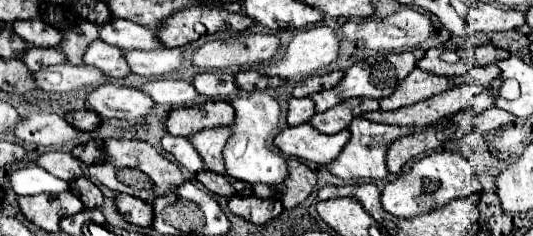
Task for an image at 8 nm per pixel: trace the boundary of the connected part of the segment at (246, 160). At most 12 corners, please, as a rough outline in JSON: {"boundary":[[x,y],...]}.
{"boundary":[[265,92],[231,100],[223,148],[231,178],[281,184],[287,158],[269,146],[281,108]]}

